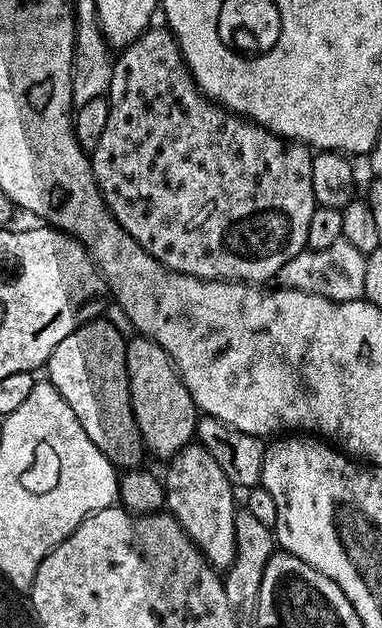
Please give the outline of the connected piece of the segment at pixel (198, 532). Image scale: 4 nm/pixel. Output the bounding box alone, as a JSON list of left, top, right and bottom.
[162,440,238,572]

